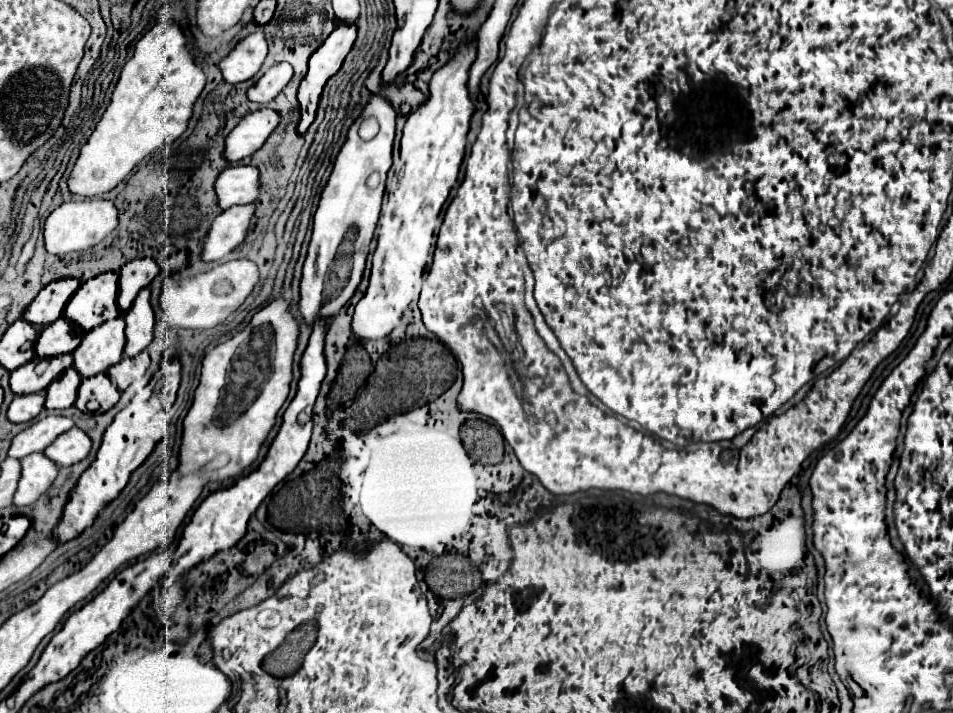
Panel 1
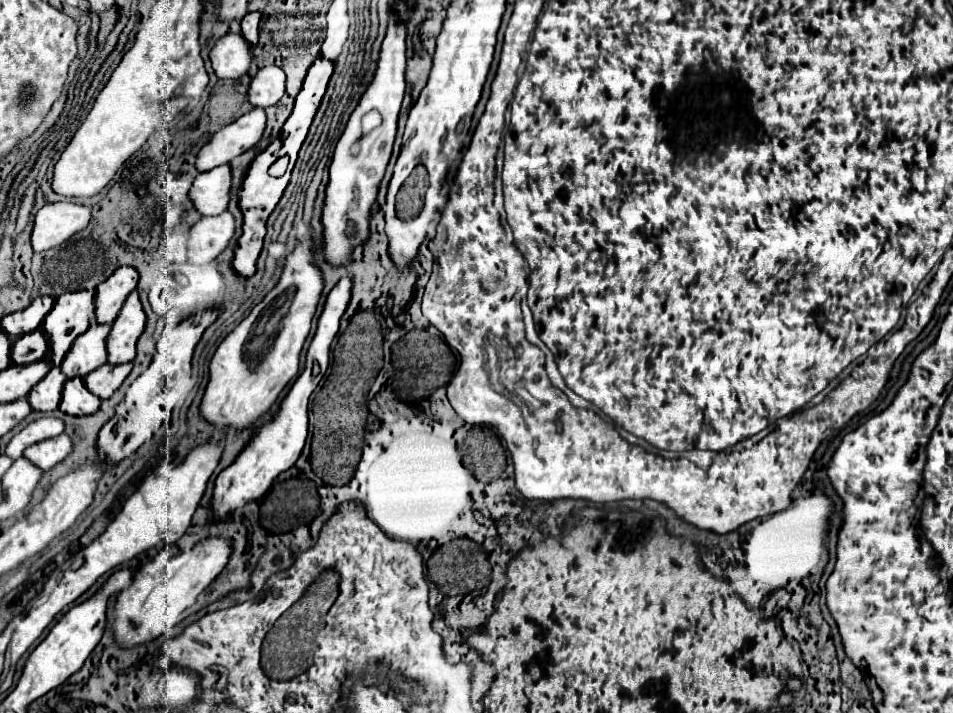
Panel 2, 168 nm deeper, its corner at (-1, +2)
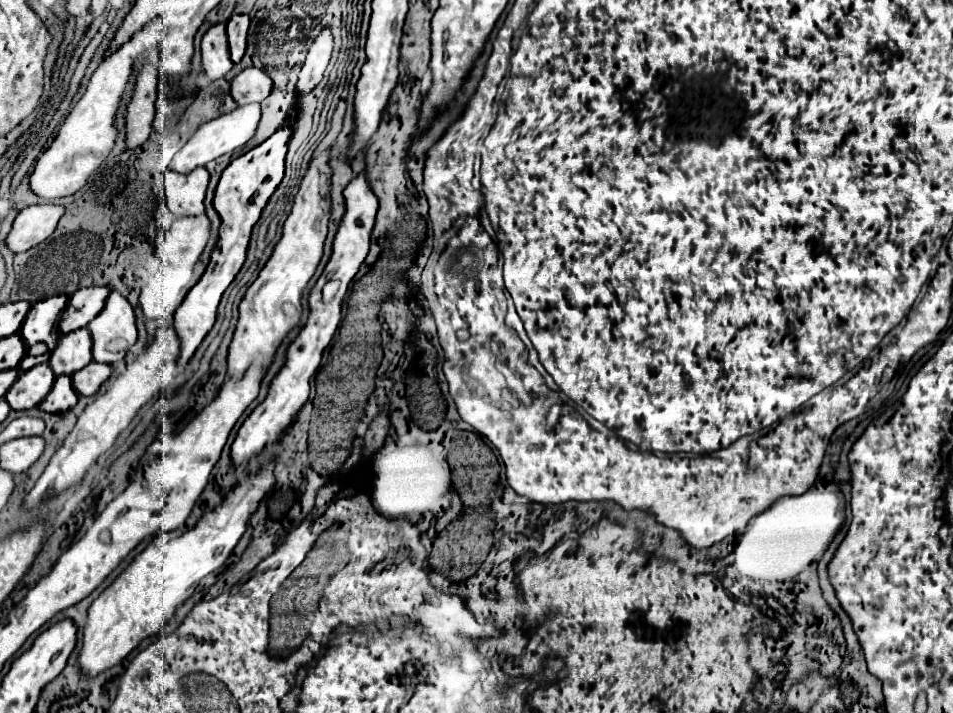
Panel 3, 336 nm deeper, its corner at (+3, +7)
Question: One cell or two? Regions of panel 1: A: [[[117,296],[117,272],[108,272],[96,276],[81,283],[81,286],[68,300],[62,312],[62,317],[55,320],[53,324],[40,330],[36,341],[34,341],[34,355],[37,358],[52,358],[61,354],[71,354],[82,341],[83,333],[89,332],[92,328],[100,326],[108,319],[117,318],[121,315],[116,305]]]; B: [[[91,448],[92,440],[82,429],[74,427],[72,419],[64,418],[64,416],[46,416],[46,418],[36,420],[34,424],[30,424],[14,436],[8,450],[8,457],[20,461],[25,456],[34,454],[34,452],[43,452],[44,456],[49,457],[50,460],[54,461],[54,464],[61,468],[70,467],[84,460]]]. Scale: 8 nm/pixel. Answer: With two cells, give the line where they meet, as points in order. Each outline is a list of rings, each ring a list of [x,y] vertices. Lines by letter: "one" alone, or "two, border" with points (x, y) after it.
A: two, border (62, 317), (65, 317), (82, 333)
B: two, border (73, 427), (64, 431), (43, 451)

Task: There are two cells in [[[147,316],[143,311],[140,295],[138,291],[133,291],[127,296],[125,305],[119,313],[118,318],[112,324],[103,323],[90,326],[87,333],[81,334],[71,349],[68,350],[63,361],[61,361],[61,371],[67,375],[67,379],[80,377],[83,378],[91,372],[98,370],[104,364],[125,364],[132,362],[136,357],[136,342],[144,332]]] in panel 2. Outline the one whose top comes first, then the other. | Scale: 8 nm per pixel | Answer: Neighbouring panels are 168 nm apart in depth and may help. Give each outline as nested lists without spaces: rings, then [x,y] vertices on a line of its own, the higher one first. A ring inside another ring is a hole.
[[[138,291],[127,296],[125,305],[107,336],[108,364],[125,364],[136,357],[136,342],[144,332],[147,316]]]
[[[109,323],[93,324],[87,333],[73,342],[60,364],[67,379],[83,378],[108,363],[107,336],[111,333],[111,327]]]

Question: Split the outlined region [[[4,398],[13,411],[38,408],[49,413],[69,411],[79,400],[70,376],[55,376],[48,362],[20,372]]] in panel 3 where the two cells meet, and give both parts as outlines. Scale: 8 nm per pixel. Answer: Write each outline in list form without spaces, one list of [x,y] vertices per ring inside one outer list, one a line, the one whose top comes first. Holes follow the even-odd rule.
[[[48,362],[35,365],[29,371],[20,372],[17,380],[7,390],[5,401],[13,411],[31,412],[38,408],[39,402],[49,394],[55,377]]]
[[[68,375],[56,376],[49,394],[39,402],[38,409],[49,413],[64,413],[69,411],[79,400],[75,389],[72,389]]]

